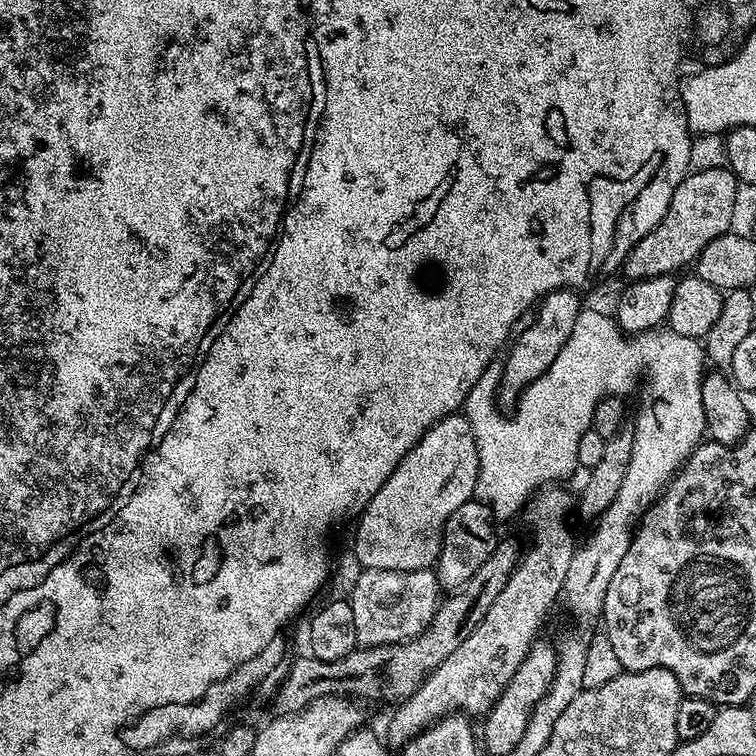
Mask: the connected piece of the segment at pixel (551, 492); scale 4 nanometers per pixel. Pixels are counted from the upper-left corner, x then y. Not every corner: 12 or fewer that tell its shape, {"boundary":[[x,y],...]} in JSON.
{"boundary":[[574,496],[525,504],[532,545],[446,662],[395,705],[389,745],[483,717],[558,604]]}

